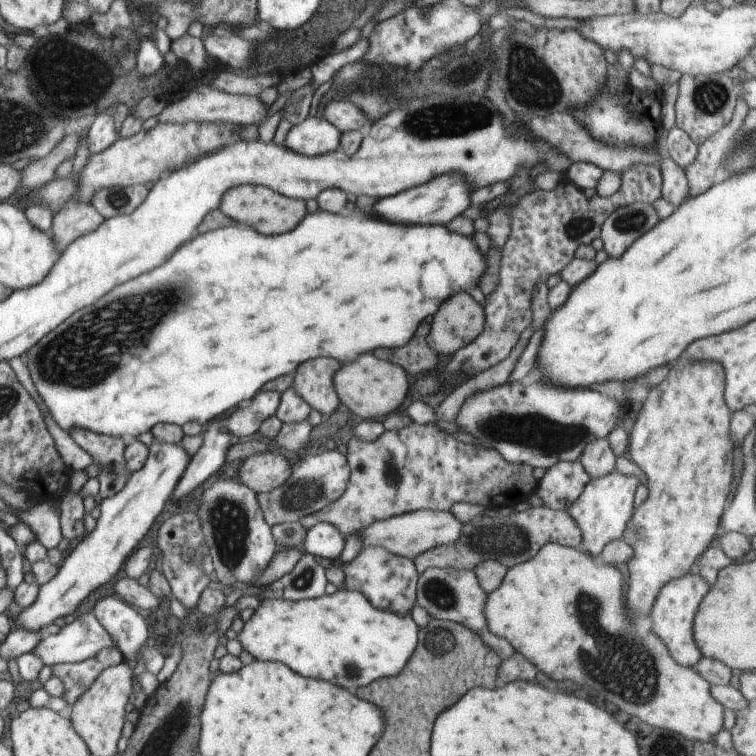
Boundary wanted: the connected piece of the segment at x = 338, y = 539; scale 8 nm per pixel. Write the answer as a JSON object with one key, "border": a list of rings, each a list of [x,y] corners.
{"border":[[[318,523],[307,530],[301,549],[316,558],[322,557],[338,561],[345,545],[345,538],[335,526]]]}

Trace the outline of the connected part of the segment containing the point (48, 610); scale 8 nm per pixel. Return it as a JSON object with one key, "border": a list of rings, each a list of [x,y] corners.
{"border":[[[154,439],[149,445],[146,464],[128,476],[126,484],[117,495],[101,502],[100,517],[94,530],[79,540],[74,550],[64,558],[56,576],[39,587],[36,600],[13,618],[16,626],[30,632],[46,630],[58,618],[74,614],[86,596],[90,596],[102,584],[110,582],[164,510],[190,457],[180,444],[173,445]]]}

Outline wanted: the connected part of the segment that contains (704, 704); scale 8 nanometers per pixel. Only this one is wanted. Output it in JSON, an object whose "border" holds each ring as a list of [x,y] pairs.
{"border":[[[546,543],[531,559],[508,568],[502,584],[487,596],[485,615],[489,630],[496,636],[506,639],[516,653],[524,656],[529,663],[532,663],[537,668],[538,672],[550,676],[550,680],[576,682],[586,690],[594,690],[606,702],[612,702],[614,706],[618,706],[626,714],[636,716],[636,718],[648,722],[653,727],[677,732],[692,742],[712,740],[723,729],[725,708],[711,695],[711,684],[694,667],[685,667],[678,664],[677,660],[674,660],[674,657],[670,654],[664,641],[654,631],[638,635],[636,621],[632,619],[626,604],[622,601],[623,598],[626,599],[626,588],[625,578],[621,576],[621,570],[616,565],[598,564],[594,558],[581,548],[574,549],[558,543]]]}

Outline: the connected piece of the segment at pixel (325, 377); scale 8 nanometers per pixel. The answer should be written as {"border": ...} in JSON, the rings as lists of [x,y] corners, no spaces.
{"border":[[[314,358],[300,364],[294,376],[292,386],[296,392],[325,418],[337,412],[341,403],[333,383],[333,376],[341,366],[338,360],[332,358]]]}

